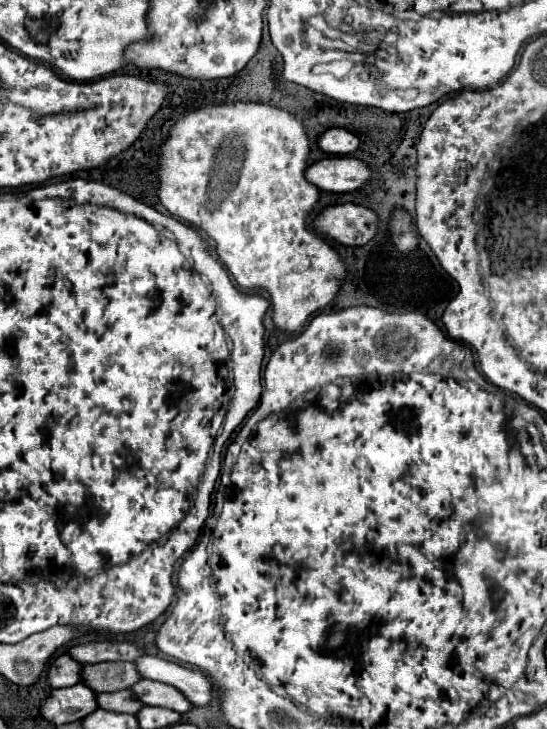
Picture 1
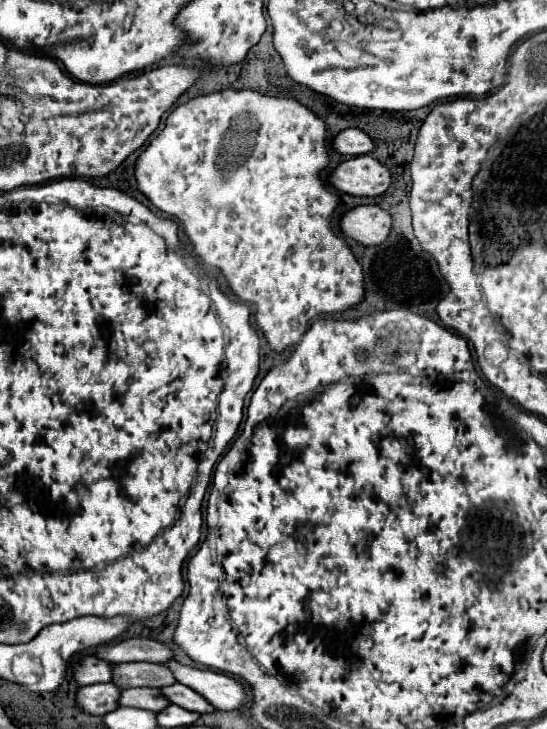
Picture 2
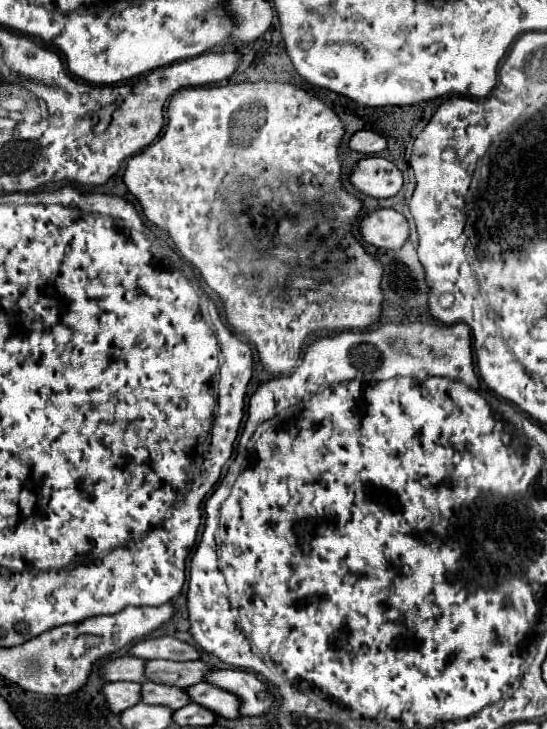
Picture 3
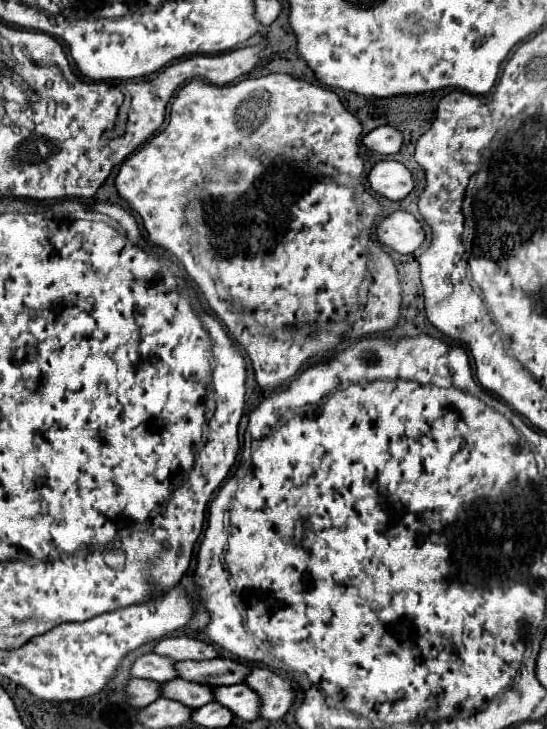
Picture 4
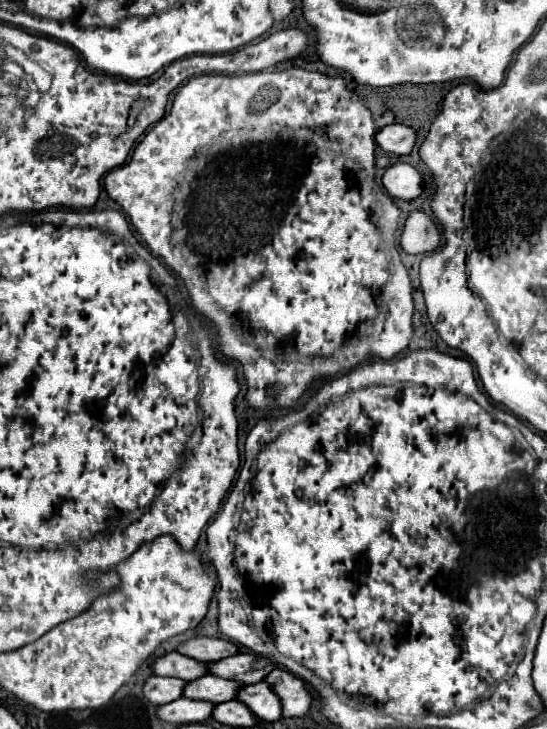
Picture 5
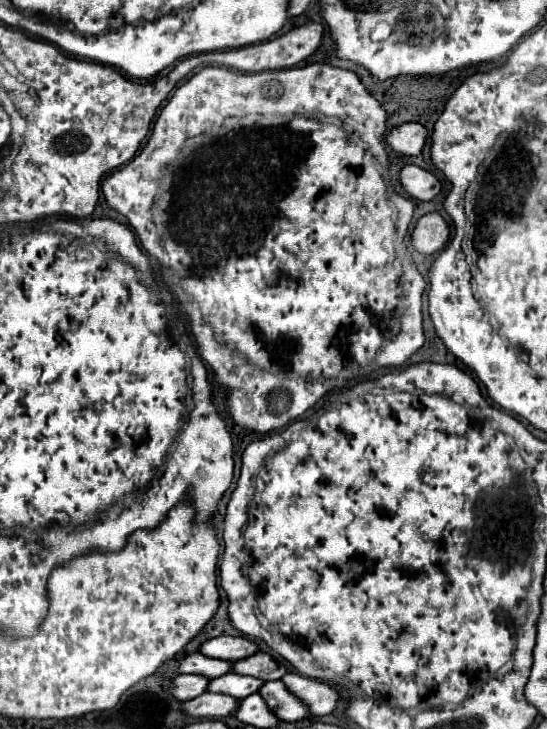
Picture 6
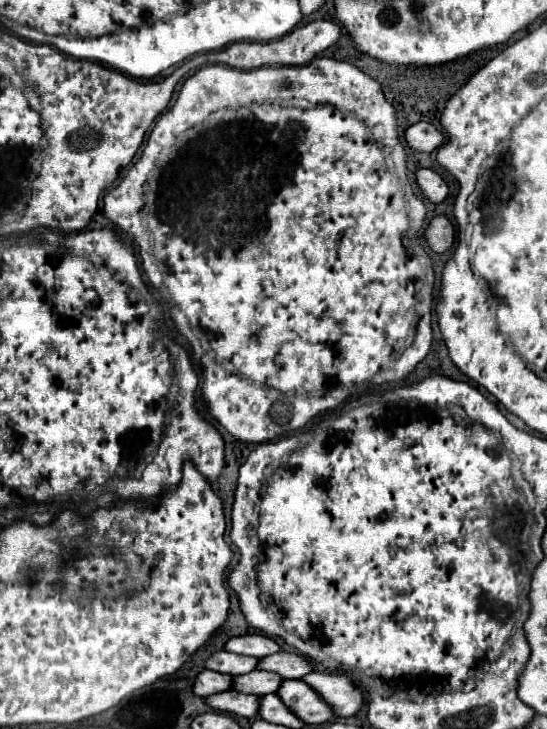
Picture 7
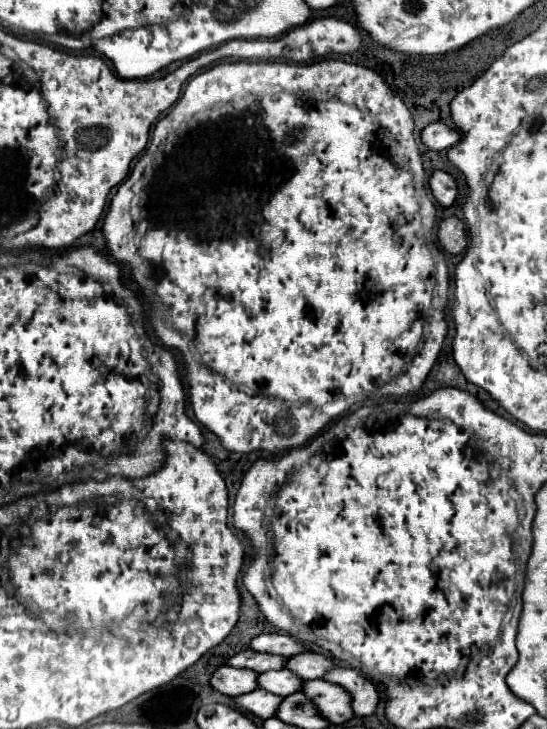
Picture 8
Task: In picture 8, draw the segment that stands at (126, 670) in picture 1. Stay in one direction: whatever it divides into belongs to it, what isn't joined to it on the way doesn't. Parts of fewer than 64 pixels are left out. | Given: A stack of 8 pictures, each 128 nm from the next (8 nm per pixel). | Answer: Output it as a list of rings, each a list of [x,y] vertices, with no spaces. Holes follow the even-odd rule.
[[[302,652],[302,654],[290,656],[286,660],[284,668],[294,672],[302,680],[314,680],[314,678],[322,678],[322,674],[326,674],[326,670],[332,668],[332,662],[328,658],[324,658],[322,654]]]

